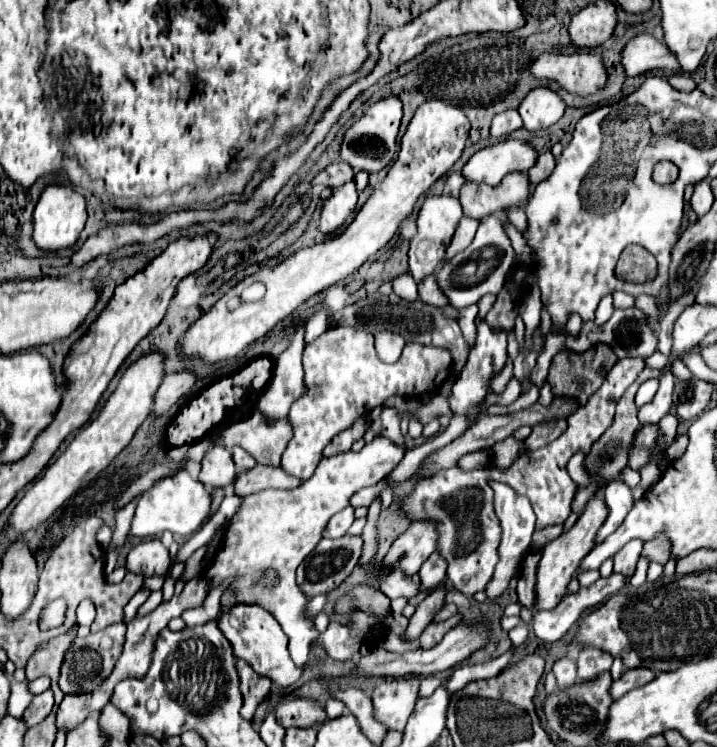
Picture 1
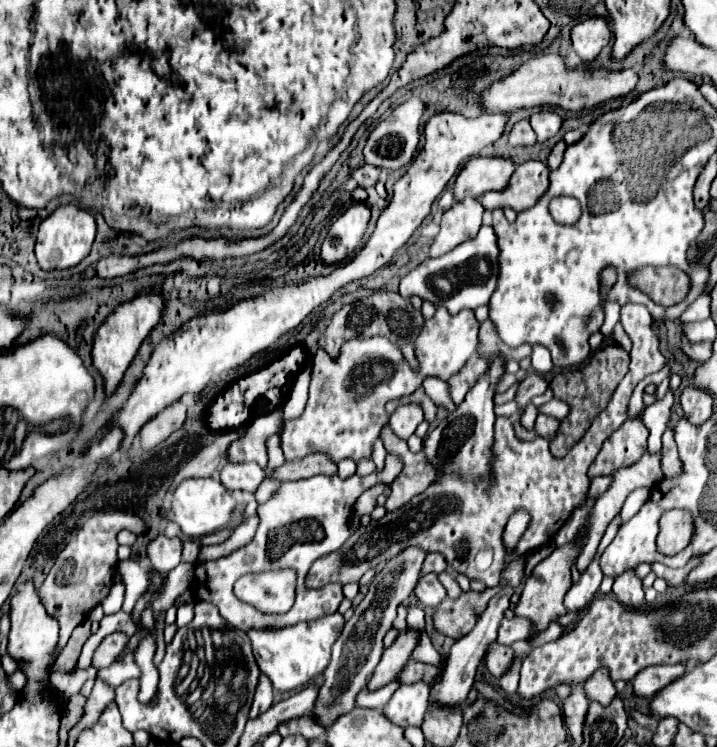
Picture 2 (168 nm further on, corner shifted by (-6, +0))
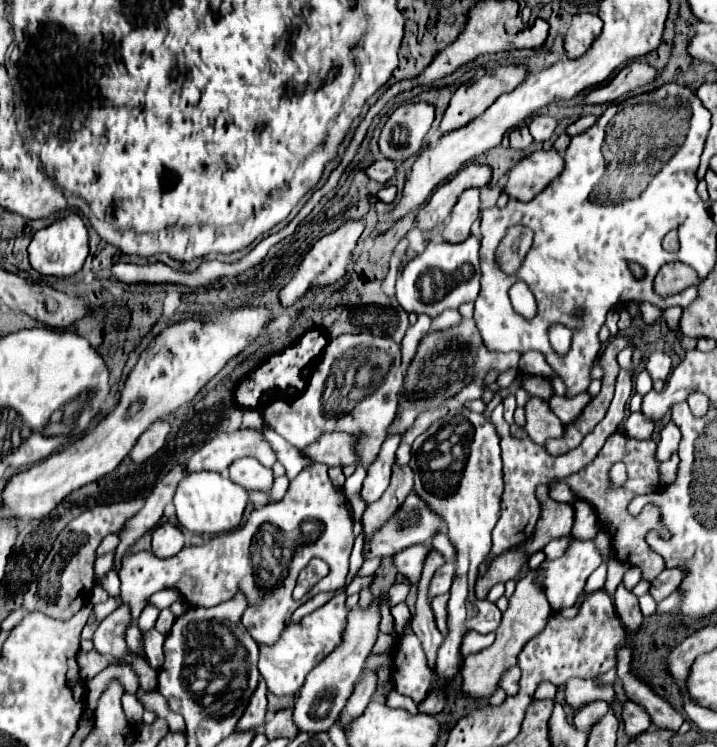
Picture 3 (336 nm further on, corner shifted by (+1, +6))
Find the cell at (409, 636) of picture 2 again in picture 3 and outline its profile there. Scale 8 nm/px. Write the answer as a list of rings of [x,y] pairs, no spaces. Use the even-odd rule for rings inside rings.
[[[375,672],[361,674],[361,680],[357,682],[357,686],[355,686],[355,690],[353,690],[343,714],[341,714],[341,724],[347,724],[353,718],[361,716],[361,712],[369,704],[369,698],[373,696],[375,690],[377,690],[377,674]]]

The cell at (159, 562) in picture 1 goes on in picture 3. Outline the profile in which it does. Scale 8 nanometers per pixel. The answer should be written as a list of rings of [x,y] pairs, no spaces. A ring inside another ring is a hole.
[[[163,522],[153,530],[153,554],[157,558],[175,556],[183,546],[183,532],[177,526]]]

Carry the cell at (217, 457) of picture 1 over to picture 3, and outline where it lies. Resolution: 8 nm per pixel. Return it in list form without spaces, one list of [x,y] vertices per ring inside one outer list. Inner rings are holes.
[[[241,458],[229,466],[229,478],[245,490],[269,490],[273,484],[273,472],[261,466],[255,458]]]

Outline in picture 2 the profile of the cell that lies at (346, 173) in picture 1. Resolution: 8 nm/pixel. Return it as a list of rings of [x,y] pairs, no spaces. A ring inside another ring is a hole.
[[[364,164],[362,168],[358,168],[354,174],[352,174],[352,178],[362,186],[362,188],[370,188],[370,186],[374,186],[376,182],[378,182],[378,178],[380,178],[380,168],[374,168],[372,164]]]

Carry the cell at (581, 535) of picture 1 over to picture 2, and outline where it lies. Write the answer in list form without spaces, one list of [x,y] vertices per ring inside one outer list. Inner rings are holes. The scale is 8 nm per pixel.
[[[570,542],[570,544],[566,544],[566,546],[560,546],[560,548],[556,548],[546,560],[542,560],[542,562],[534,568],[532,574],[534,574],[536,578],[530,576],[530,578],[524,582],[524,590],[522,590],[520,602],[518,602],[518,606],[516,606],[514,612],[516,612],[516,616],[528,618],[530,624],[532,624],[532,634],[530,634],[530,638],[528,638],[526,642],[530,642],[536,634],[544,632],[544,630],[550,626],[550,622],[554,622],[556,618],[560,618],[560,616],[566,614],[564,596],[566,596],[566,592],[568,592],[568,588],[570,588],[570,584],[572,584],[570,568],[572,568],[576,556],[578,556],[578,548],[576,548],[574,542]]]

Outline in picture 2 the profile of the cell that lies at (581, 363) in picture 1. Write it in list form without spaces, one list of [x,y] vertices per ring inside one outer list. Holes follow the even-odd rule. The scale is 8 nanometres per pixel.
[[[608,344],[602,350],[592,354],[592,360],[588,362],[588,366],[584,366],[578,372],[558,372],[554,374],[554,378],[550,380],[550,388],[558,390],[560,388],[560,400],[566,400],[570,404],[570,414],[568,418],[562,422],[558,434],[554,440],[550,440],[550,452],[556,458],[562,458],[570,452],[570,448],[574,444],[580,442],[580,438],[586,434],[588,424],[592,424],[592,420],[606,408],[606,404],[612,398],[614,388],[620,384],[620,380],[624,378],[624,374],[628,372],[628,364],[630,364],[630,356],[628,352],[624,352],[624,348],[616,346],[616,344]]]

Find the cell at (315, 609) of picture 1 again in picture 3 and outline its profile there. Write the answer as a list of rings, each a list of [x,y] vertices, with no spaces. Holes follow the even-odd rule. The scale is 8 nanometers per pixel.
[[[373,558],[371,560],[365,560],[355,575],[355,577],[366,576],[376,572],[382,562],[382,558]]]

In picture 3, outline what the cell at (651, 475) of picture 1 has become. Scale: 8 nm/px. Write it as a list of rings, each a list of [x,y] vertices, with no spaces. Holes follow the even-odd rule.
[[[631,412],[629,418],[623,422],[623,428],[633,438],[651,438],[655,430],[655,422],[649,422],[643,412]]]

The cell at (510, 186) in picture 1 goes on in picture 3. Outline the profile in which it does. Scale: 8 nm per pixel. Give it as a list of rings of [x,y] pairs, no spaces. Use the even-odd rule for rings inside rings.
[[[539,150],[521,158],[509,172],[503,192],[515,200],[533,200],[559,172],[563,170],[563,158],[557,150]]]

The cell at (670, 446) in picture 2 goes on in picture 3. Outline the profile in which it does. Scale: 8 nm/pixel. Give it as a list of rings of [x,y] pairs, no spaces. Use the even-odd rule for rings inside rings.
[[[673,452],[673,456],[671,456],[669,462],[659,464],[659,478],[661,478],[663,484],[671,484],[671,482],[675,480],[677,466],[679,466],[679,456],[677,456],[677,452]]]

